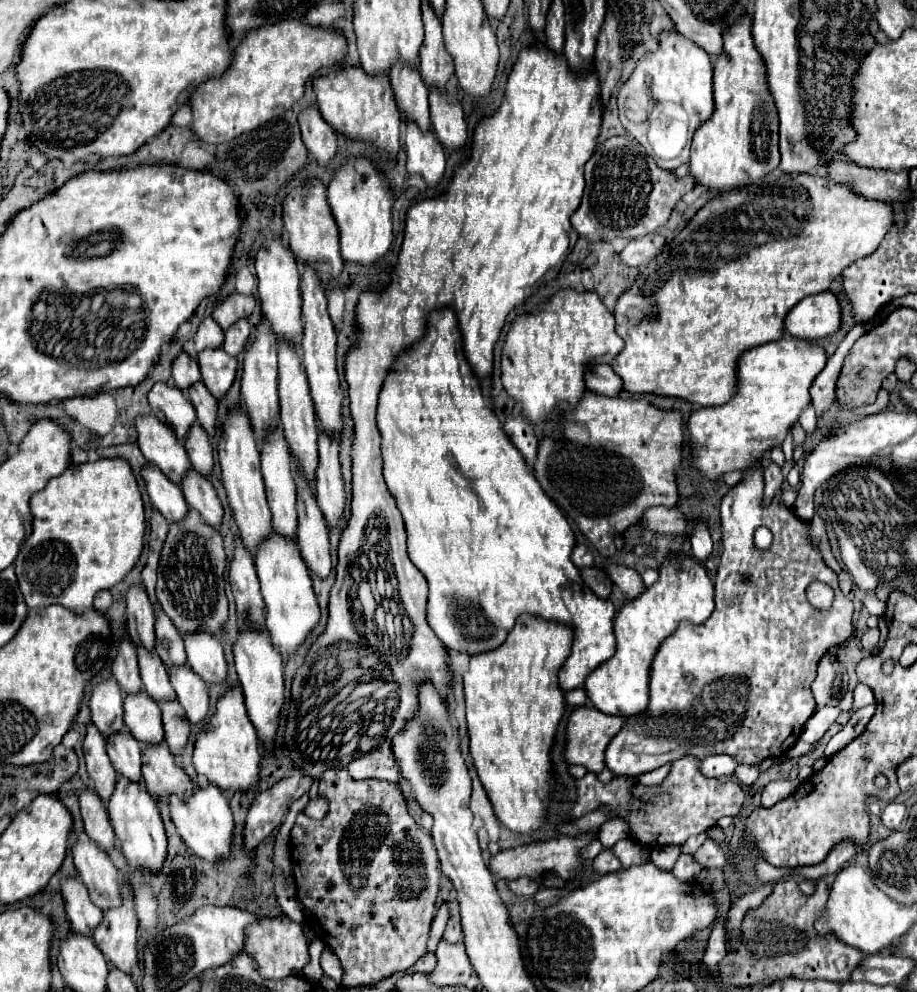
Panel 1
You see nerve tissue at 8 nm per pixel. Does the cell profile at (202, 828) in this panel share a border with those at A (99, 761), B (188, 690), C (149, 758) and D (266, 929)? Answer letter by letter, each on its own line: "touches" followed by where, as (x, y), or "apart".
A: apart
B: apart
C: touches (180, 797)
D: apart

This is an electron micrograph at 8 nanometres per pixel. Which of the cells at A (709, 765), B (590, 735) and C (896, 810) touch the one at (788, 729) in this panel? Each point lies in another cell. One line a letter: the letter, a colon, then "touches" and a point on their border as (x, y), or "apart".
A: touches (722, 754)
B: touches (610, 740)
C: apart

